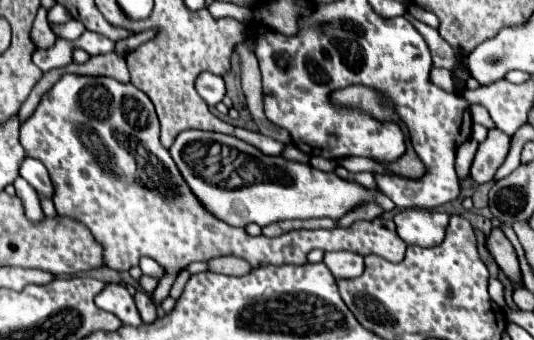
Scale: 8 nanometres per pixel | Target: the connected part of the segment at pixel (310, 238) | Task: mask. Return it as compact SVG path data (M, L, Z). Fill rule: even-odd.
M64 74L52 88L46 92L34 110L34 114L20 126L20 144L24 146L26 156L38 158L50 174L54 194L52 202L60 216L70 216L80 220L90 228L96 240L104 246L104 260L110 268L122 272L138 266L142 256L156 260L166 276L160 278L154 292L156 306L170 294L170 288L176 276L192 262L212 260L218 256L238 256L258 268L260 264L304 264L306 254L314 248L320 250L350 250L360 256L376 254L390 262L400 262L406 252L404 240L396 234L396 226L390 216L378 216L374 220L358 220L348 228L332 230L292 230L278 238L266 236L248 236L244 228L228 226L226 222L208 214L196 196L190 192L188 184L180 176L170 152L160 144L160 124L154 112L150 98L134 88L130 82L122 84L110 76L76 76Z

